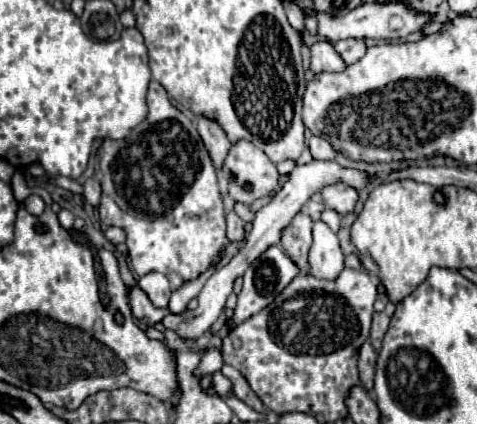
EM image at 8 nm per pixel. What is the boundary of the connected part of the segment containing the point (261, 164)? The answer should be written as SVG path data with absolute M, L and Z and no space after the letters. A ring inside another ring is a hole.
M250 141L232 145L222 175L228 179L228 195L246 205L272 193L280 181L276 165Z

